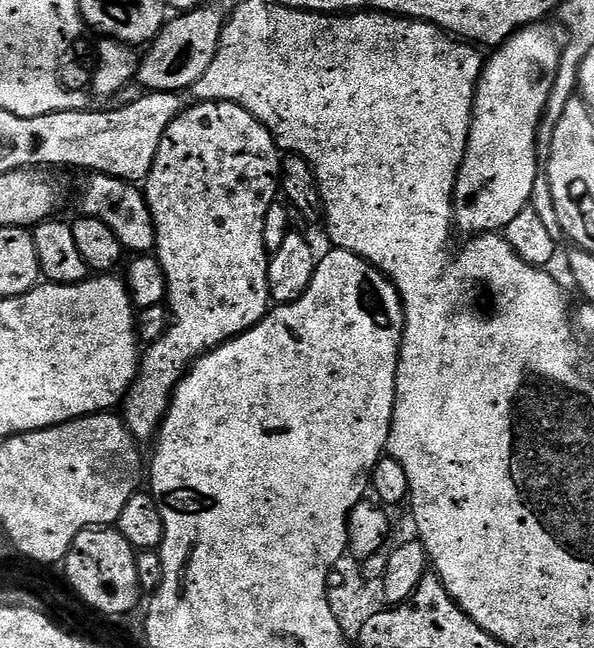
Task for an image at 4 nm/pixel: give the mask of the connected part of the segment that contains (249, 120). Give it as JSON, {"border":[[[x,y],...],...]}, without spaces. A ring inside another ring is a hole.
{"border":[[[221,100],[193,105],[193,108],[192,105],[185,107],[166,130],[146,181],[148,205],[156,223],[154,255],[163,266],[168,282],[166,304],[170,309],[170,323],[167,332],[143,353],[142,371],[122,401],[122,419],[140,442],[151,441],[159,433],[168,415],[172,394],[184,373],[207,352],[250,331],[270,311],[270,253],[264,245],[262,230],[270,206],[278,200],[281,149],[276,147],[276,140],[266,126],[242,106]]]}

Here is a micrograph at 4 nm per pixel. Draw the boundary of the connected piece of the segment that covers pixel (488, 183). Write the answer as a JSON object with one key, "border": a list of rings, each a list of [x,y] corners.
{"border":[[[541,22],[538,24],[529,24],[527,28],[521,28],[506,41],[495,49],[496,52],[491,57],[487,57],[484,70],[480,73],[480,83],[476,87],[476,102],[472,107],[472,129],[468,135],[468,145],[464,151],[464,157],[460,163],[460,169],[456,175],[456,187],[454,189],[454,224],[457,229],[460,228],[468,235],[468,238],[475,238],[485,234],[500,234],[522,210],[529,207],[533,203],[532,191],[536,188],[536,175],[541,175],[542,164],[536,161],[536,135],[542,132],[542,121],[544,112],[548,109],[550,102],[550,94],[554,90],[554,82],[558,78],[558,70],[560,69],[560,59],[564,53],[564,45],[566,43],[566,33],[559,23]]]}

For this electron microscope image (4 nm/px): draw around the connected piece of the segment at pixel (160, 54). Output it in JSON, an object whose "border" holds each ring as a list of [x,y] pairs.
{"border":[[[201,6],[169,19],[142,56],[138,68],[138,84],[148,92],[179,92],[191,89],[214,62],[220,45],[220,35],[226,23],[226,12],[220,8]]]}

